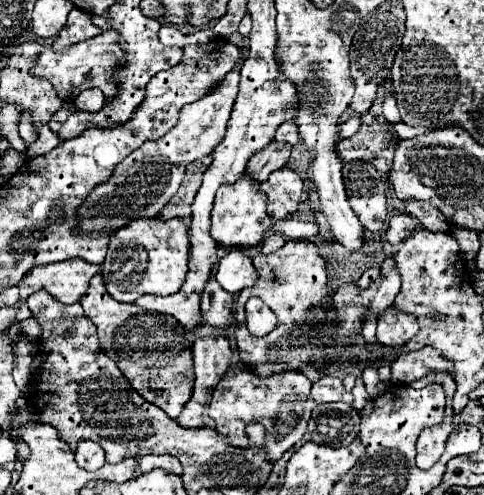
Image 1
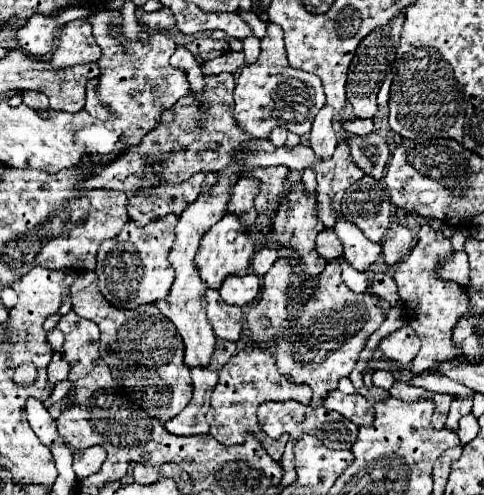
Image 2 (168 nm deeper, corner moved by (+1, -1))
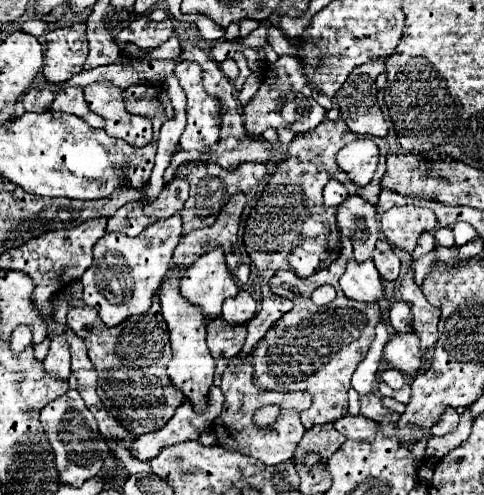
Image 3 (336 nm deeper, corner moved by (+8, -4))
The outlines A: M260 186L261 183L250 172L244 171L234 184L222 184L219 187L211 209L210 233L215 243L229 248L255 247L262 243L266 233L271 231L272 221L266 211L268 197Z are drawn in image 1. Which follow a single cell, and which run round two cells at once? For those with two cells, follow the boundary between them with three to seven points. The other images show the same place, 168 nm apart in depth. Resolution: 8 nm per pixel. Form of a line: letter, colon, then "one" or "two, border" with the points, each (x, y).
A: one

